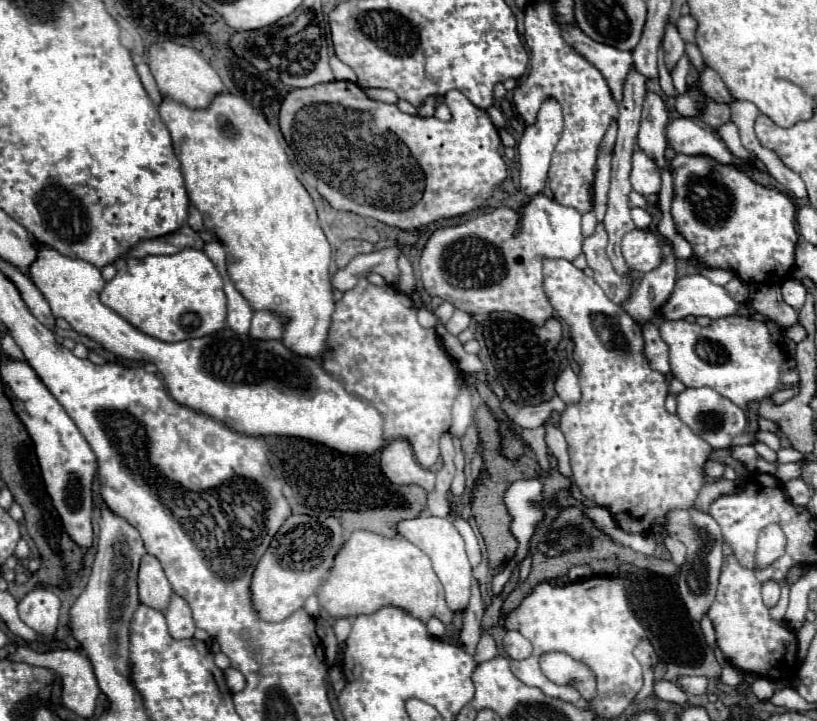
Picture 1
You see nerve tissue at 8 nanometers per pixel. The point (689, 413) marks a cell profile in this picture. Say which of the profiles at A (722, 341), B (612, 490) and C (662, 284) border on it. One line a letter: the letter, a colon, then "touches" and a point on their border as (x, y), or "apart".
A: touches (719, 394)
B: touches (693, 431)
C: apart

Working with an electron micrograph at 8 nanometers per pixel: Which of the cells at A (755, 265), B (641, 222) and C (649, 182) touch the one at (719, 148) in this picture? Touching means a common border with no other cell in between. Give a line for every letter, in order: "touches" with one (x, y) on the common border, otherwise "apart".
A: touches (710, 157)
B: apart
C: apart

